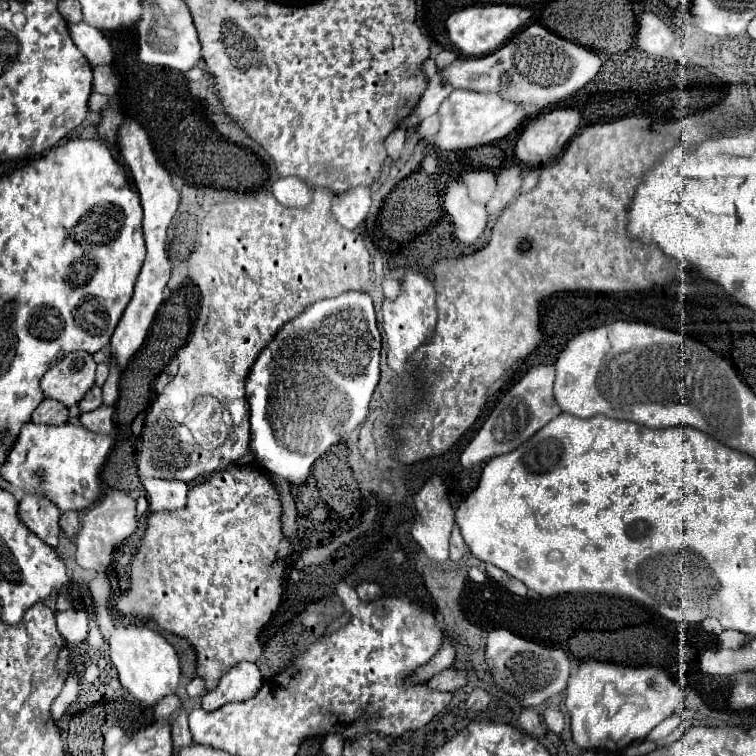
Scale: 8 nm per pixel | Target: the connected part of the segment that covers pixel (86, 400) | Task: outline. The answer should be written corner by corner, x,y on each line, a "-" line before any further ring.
92,386
86,396
80,400
78,404
82,408
82,412
90,412
90,410
96,410
102,406
102,388
100,386

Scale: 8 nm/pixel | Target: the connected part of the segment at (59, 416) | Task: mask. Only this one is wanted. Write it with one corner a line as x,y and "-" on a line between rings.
46,398
32,414
32,422
36,422
36,424
54,424
54,426
58,426
58,424
66,424
68,418
70,418
68,408
60,402
56,402
56,400
50,400
50,398

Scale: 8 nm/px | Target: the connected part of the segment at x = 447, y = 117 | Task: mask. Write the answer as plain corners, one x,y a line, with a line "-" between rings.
454,90
440,106
442,126
436,134
436,144
442,152
456,152
466,148
476,148
482,144
490,144
508,136
516,130
526,116
532,114
528,104
516,104
504,100
494,92
470,92
470,90

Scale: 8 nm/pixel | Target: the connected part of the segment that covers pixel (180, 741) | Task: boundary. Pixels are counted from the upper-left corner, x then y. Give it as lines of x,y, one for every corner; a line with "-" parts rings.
182,708
182,712
178,712
178,716
172,722
172,742
174,746
190,746
192,744
192,736
188,730
188,714

